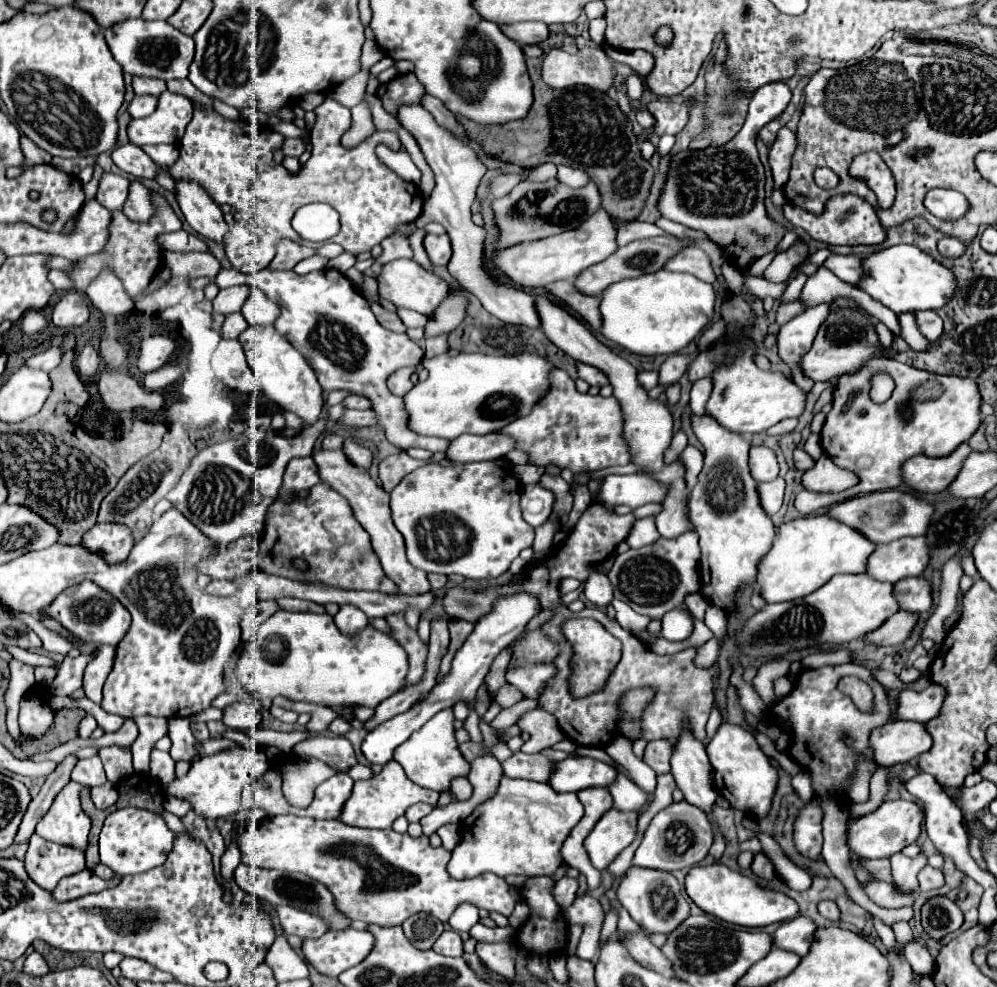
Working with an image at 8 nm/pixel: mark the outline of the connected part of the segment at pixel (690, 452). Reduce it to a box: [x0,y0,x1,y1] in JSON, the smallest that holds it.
[679,445,703,493]

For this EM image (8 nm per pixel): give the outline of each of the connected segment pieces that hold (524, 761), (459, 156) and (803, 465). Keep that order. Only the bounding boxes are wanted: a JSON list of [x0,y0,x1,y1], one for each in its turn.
[[503,753,553,781],[397,105,539,327],[793,449,815,471]]

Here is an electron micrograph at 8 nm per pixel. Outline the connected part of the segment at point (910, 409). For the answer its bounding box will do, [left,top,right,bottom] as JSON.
[795,359,981,515]

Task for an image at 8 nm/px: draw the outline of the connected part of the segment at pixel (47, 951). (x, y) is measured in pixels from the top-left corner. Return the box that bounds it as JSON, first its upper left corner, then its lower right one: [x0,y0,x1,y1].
[33,941,101,969]

